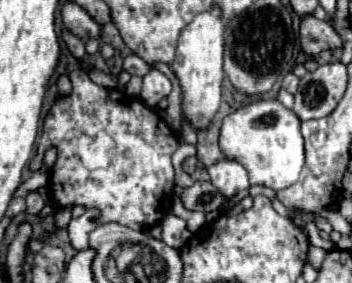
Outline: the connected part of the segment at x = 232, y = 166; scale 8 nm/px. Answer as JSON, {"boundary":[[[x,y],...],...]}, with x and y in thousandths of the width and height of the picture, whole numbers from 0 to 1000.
{"boundary":[[[625,562],[614,583],[602,583],[602,590],[591,597],[591,611],[597,611],[602,654],[631,682],[631,696],[642,703],[642,724],[648,724],[648,731],[659,731],[653,703],[659,703],[670,682],[705,668],[705,611],[699,611],[699,597],[693,597],[682,576],[670,576],[670,569]]]}

